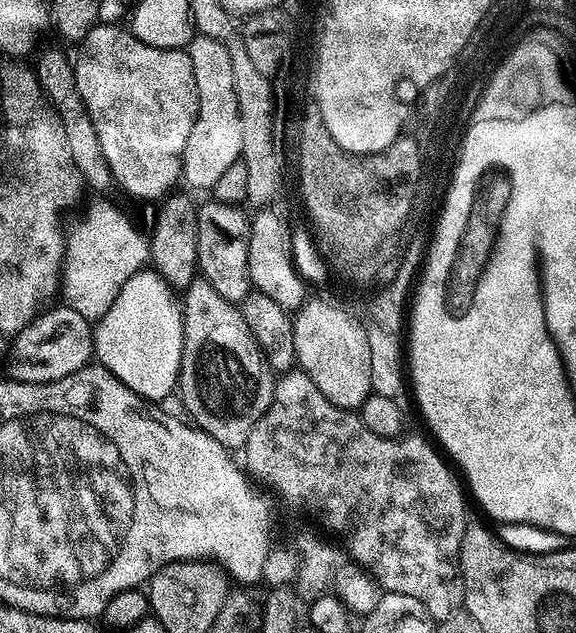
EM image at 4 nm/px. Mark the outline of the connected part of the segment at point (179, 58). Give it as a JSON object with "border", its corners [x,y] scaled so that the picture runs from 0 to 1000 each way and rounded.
{"border":[[[167,38],[135,76],[137,90],[127,95],[130,134],[168,205],[168,218],[175,218],[175,237],[193,264],[194,286],[241,316],[274,318],[288,311],[302,299],[297,295],[313,289],[318,239],[345,172],[335,98],[328,98],[323,81],[259,73],[207,38]]]}

